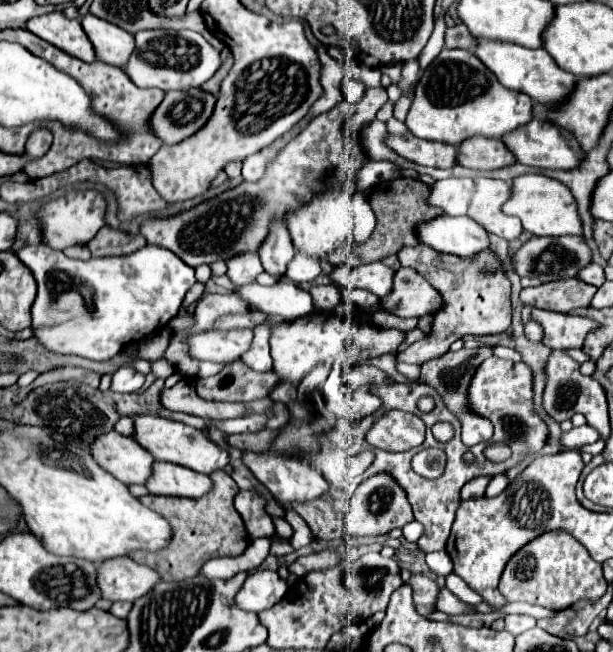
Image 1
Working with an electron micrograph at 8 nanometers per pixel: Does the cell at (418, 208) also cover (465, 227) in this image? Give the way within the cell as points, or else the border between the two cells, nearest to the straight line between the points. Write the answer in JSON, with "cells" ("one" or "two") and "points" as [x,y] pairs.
{"cells":"two","points":[[420,243],[420,239],[416,231],[417,225],[420,225],[422,222],[429,222],[430,220],[438,219],[445,213]]}

